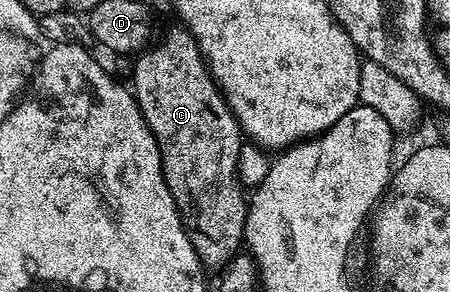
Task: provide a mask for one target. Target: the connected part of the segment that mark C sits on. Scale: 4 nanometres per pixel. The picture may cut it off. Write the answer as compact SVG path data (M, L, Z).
M176 25L164 37L163 43L140 50L137 58L139 60L131 71L130 86L133 88L135 104L141 109L147 128L151 130L159 146L165 185L169 185L169 193L173 193L173 201L187 228L189 241L204 268L222 269L240 252L245 243L243 230L249 199L245 191L243 195L245 187L239 177L239 150L245 142L239 120L231 112L226 97L211 76L206 58L199 51L197 41L186 27Z

